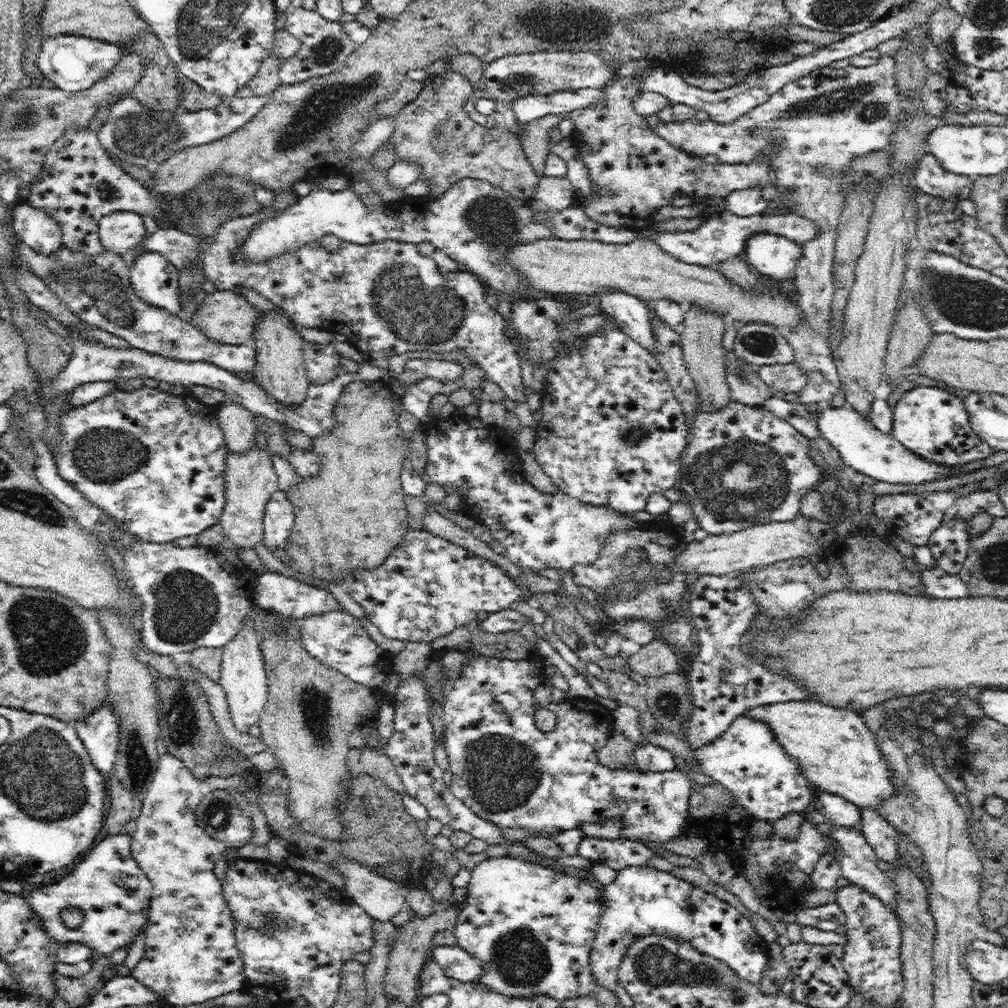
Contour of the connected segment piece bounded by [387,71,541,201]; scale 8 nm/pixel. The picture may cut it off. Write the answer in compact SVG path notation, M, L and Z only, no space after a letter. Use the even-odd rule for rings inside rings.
M455 71L434 74L425 79L420 94L407 106L404 106L400 113L396 114L395 129L387 141L388 146L394 151L394 160L418 163L420 165L418 179L428 183L430 192L426 195L430 195L434 199L439 194L445 193L456 181L471 178L490 182L494 187L498 187L516 198L530 201L541 177L535 173L527 159L518 136L505 128L489 129L470 118L465 106L473 93L474 90L468 79Z

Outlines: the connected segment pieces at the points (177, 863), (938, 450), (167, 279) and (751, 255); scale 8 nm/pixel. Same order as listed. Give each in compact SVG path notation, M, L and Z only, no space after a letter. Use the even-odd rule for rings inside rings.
M165 753L159 756L156 772L154 775L153 782L149 787L146 797L142 800L142 812L140 817L136 820L136 828L130 837L132 857L138 863L138 866L144 874L152 881L153 893L151 896L149 915L148 915L148 926L146 927L145 933L145 950L143 957L137 963L135 968L131 970L130 974L138 981L141 982L148 990L155 992L159 996L160 1000L165 1004L176 1005L176 1006L188 1006L189 1004L200 1004L206 1002L210 998L216 998L222 996L222 994L228 994L228 992L234 992L235 990L242 990L244 987L245 974L243 971L243 962L239 955L239 950L236 946L235 930L236 923L234 923L234 917L232 917L232 911L228 906L228 901L224 898L223 883L221 880L216 878L214 874L214 864L221 860L224 856L224 852L227 851L227 847L217 838L214 838L212 834L208 834L204 828L201 828L196 822L196 810L201 804L201 801L205 795L205 788L203 787L202 781L196 779L195 776L190 772L190 769L184 765L184 763L170 753Z
M918 386L905 392L892 412L891 435L905 448L940 465L956 467L973 460L988 458L992 448L970 426L964 401L942 388Z
M159 252L142 253L129 269L132 288L141 300L144 300L149 306L164 308L170 314L176 315L181 312L179 272L166 256Z
M758 232L748 238L743 255L758 272L776 280L793 280L802 245L779 234Z

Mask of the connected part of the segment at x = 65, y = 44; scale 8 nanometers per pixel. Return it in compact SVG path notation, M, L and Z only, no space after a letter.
M59 34L47 38L37 56L37 65L48 81L54 86L70 92L88 90L96 82L106 78L118 60L126 53L127 48L117 43L104 42L84 35Z

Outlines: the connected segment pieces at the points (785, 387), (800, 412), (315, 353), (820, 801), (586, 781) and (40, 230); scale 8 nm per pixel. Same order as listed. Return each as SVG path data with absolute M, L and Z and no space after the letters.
M774 364L763 365L756 372L760 379L766 383L774 392L798 393L807 382L807 376L801 371L798 364Z
M770 397L764 401L764 407L772 411L772 414L784 419L799 430L809 440L815 441L821 433L816 425L816 415L808 412L802 403L791 403L779 397Z
M306 341L303 350L307 379L310 384L330 383L340 377L343 368L340 365L340 353L330 344L322 345Z
M819 790L817 794L818 796L813 803L816 805L816 810L826 817L827 822L861 831L861 810L853 802L826 791Z
M448 651L437 664L443 666L443 672L447 674L439 684L441 692L443 692L443 719L444 728L443 736L444 749L449 756L449 770L454 778L449 790L461 802L464 802L479 818L484 821L496 824L501 830L504 828L522 828L529 830L532 834L543 834L545 837L552 837L560 831L570 830L581 826L581 823L604 824L608 820L619 818L622 821L622 830L620 836L625 839L639 841L640 843L659 842L666 843L668 840L680 836L689 825L688 809L690 808L690 794L693 790L693 781L689 776L680 771L680 769L667 771L642 771L636 763L628 763L626 768L611 769L598 760L598 751L608 742L608 738L612 732L613 716L612 711L604 707L601 703L592 702L586 698L586 704L582 704L580 700L576 702L576 706L570 702L551 702L545 708L552 711L556 715L556 725L554 730L548 732L540 731L534 725L534 714L539 709L538 703L534 698L534 690L544 681L541 670L536 669L529 660L508 660L496 657L487 657L481 654L474 655L466 659L465 651Z
M25 199L11 207L10 227L21 238L20 242L32 247L36 253L50 256L63 246L60 223Z

